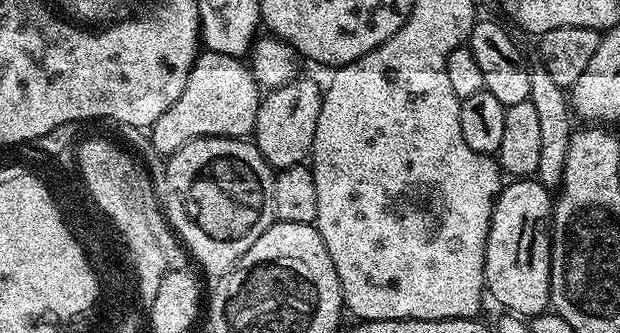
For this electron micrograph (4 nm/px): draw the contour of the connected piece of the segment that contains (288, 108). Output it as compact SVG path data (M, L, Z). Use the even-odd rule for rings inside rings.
M296 75L292 81L262 94L253 143L272 170L302 165L310 158L313 134L317 132L317 115L321 115L323 89L311 77Z

